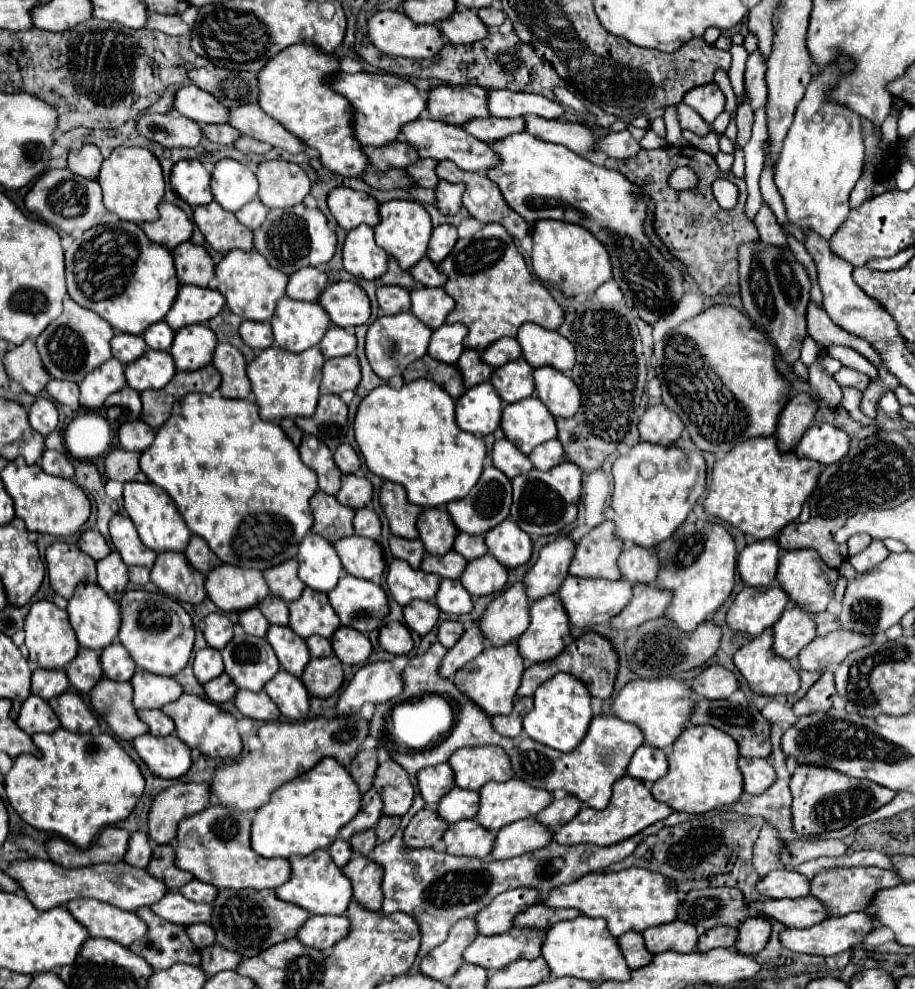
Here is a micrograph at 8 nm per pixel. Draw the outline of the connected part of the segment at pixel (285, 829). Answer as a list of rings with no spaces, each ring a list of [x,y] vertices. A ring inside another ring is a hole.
[[[333,757],[319,761],[307,775],[279,787],[267,805],[263,805],[251,827],[251,847],[263,857],[309,855],[315,849],[329,847],[343,825],[361,809],[361,791],[351,773]]]

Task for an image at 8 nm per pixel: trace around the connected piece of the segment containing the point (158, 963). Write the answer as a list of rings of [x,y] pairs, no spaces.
[[[149,907],[137,909],[137,915],[147,923],[149,933],[143,939],[137,939],[131,945],[131,951],[147,959],[147,963],[157,971],[169,969],[175,963],[199,965],[199,949],[187,937],[187,929],[183,925],[161,919]]]

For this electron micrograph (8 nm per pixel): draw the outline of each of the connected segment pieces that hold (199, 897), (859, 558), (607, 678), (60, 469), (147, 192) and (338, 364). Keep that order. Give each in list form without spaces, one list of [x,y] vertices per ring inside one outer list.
[[[193,879],[191,883],[183,885],[183,887],[179,889],[179,893],[185,895],[187,899],[191,899],[191,901],[211,903],[211,901],[215,901],[215,895],[217,895],[219,891],[217,891],[217,887],[213,887],[211,883],[203,883],[203,881],[199,881],[199,879]]]
[[[873,539],[867,549],[863,549],[855,557],[849,557],[849,561],[857,569],[857,573],[867,573],[873,567],[877,567],[879,563],[883,563],[887,559],[887,555],[889,555],[889,549],[883,545],[883,541]]]
[[[589,631],[585,635],[581,635],[579,639],[573,639],[561,655],[557,655],[555,659],[549,659],[549,661],[543,661],[543,663],[531,663],[527,669],[525,669],[525,675],[523,675],[523,681],[521,681],[521,687],[517,691],[517,697],[525,697],[525,695],[533,695],[537,691],[537,687],[541,683],[545,683],[547,679],[551,679],[555,673],[571,673],[575,675],[577,679],[581,679],[587,689],[591,691],[593,697],[599,697],[599,699],[609,699],[611,693],[613,693],[613,687],[615,687],[615,677],[617,677],[617,669],[619,669],[619,657],[617,657],[617,651],[613,647],[613,643],[595,633],[595,631]]]
[[[43,451],[43,457],[41,457],[41,467],[45,473],[49,475],[57,475],[57,477],[63,477],[63,479],[71,479],[73,477],[73,465],[69,463],[69,459],[59,453],[59,451]]]
[[[117,147],[103,161],[99,173],[99,185],[103,189],[103,205],[107,211],[115,213],[123,221],[155,221],[159,217],[157,205],[163,199],[165,181],[159,161],[151,155],[151,151],[143,147]]]
[[[355,355],[325,359],[322,367],[320,394],[343,393],[355,389],[361,381],[361,367]]]

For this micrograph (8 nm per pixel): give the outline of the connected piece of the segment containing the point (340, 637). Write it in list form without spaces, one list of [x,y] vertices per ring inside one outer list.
[[[339,627],[331,637],[333,653],[347,665],[365,663],[371,653],[371,643],[365,633],[359,633],[351,627]]]

